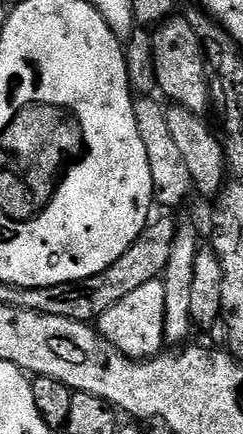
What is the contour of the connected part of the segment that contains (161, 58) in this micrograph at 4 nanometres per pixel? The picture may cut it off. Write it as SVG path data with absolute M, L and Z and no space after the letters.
M170 18L164 21L152 33L157 86L162 93L165 91L164 99L169 99L176 107L205 114L209 108L209 84L211 88L211 76L207 71L207 53L203 42L189 25L188 19L177 19Z

